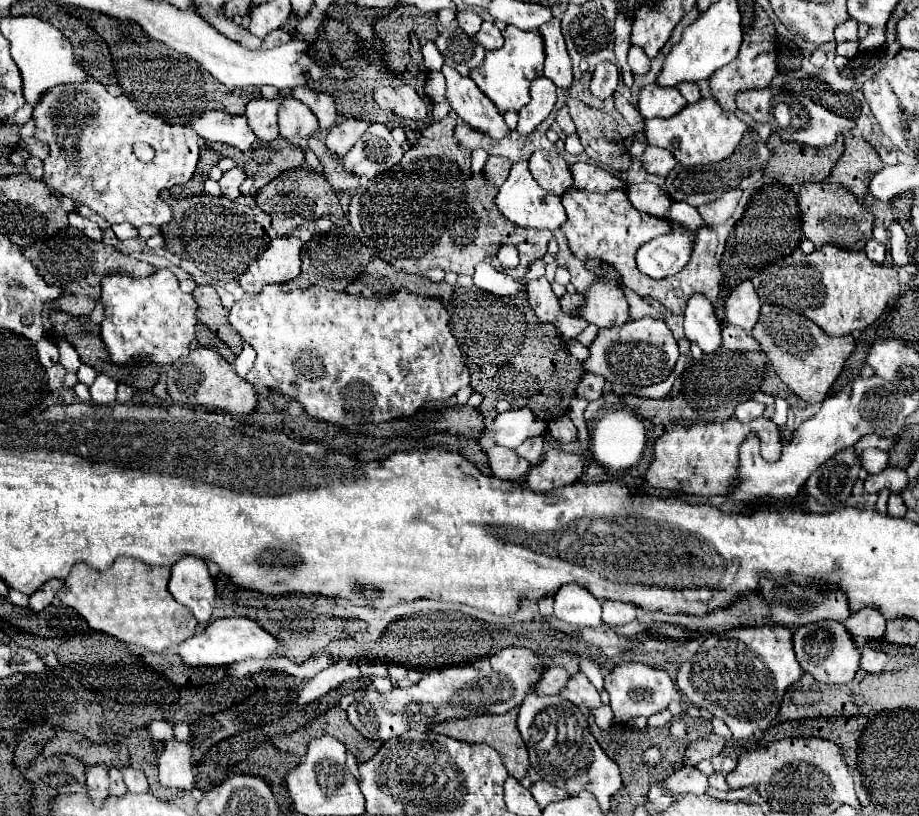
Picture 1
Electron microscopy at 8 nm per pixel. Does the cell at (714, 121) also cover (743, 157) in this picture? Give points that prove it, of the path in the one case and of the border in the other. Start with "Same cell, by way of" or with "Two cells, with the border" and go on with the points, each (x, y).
Two cells, with the border (678, 162), (687, 167), (694, 167), (723, 161), (723, 159), (727, 159), (727, 157), (730, 157), (735, 152), (735, 149), (737, 149), (749, 129)

